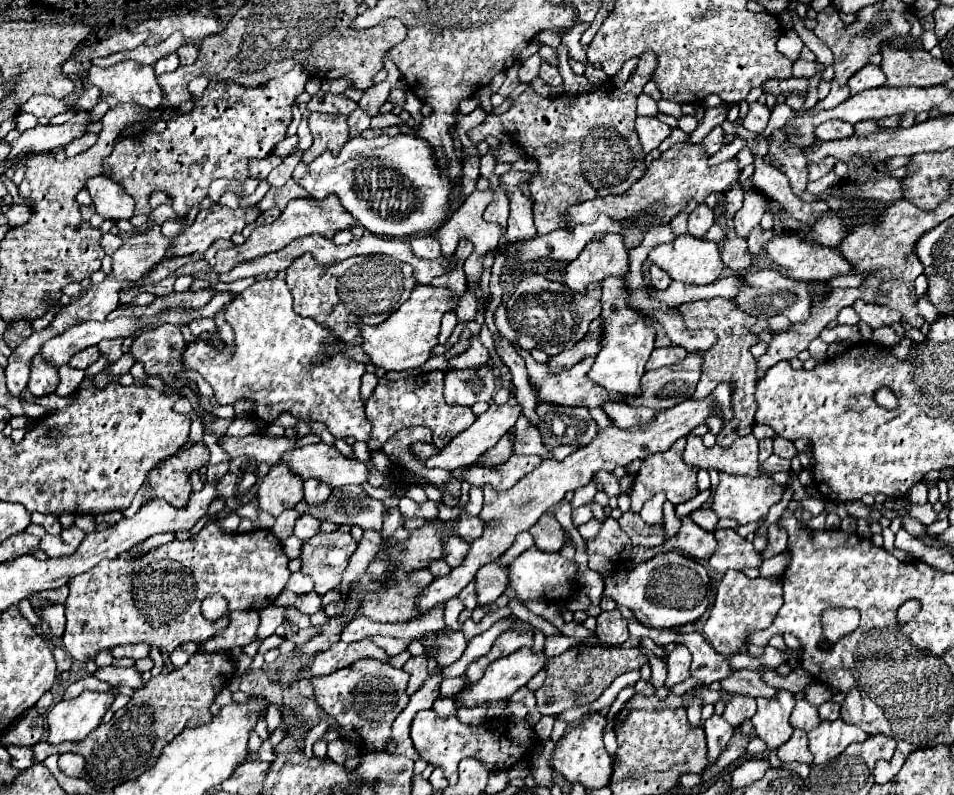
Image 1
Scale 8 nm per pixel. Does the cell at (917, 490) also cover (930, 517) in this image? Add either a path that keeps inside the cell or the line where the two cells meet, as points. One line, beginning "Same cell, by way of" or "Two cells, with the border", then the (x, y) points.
Two cells, with the border (906, 501), (912, 502), (916, 505), (925, 505), (928, 502)

